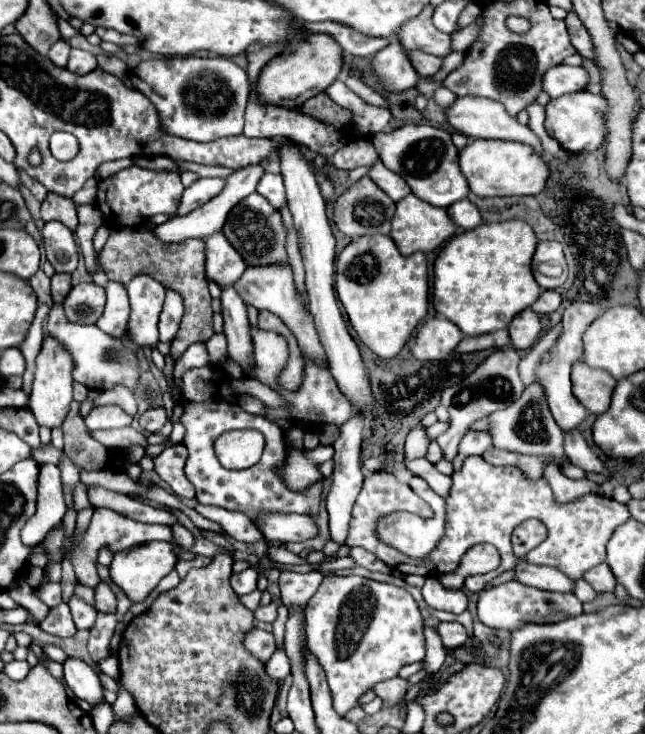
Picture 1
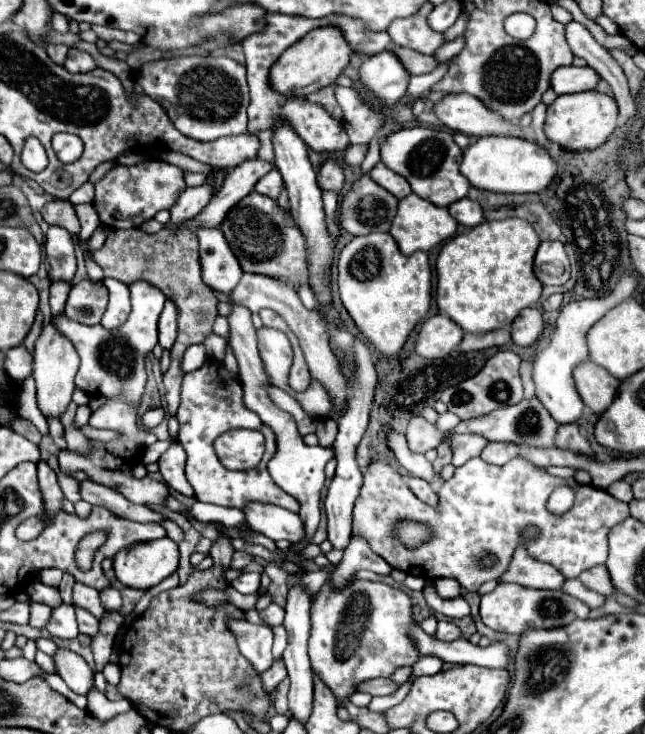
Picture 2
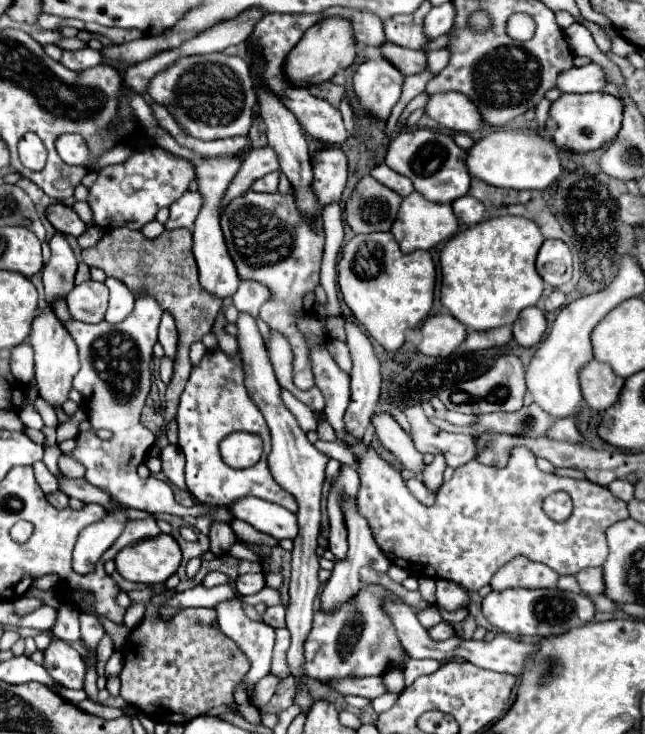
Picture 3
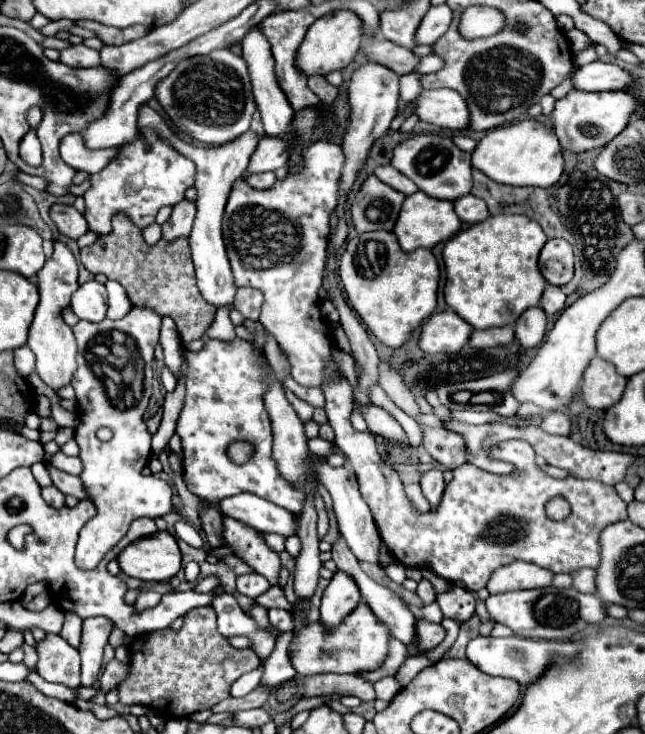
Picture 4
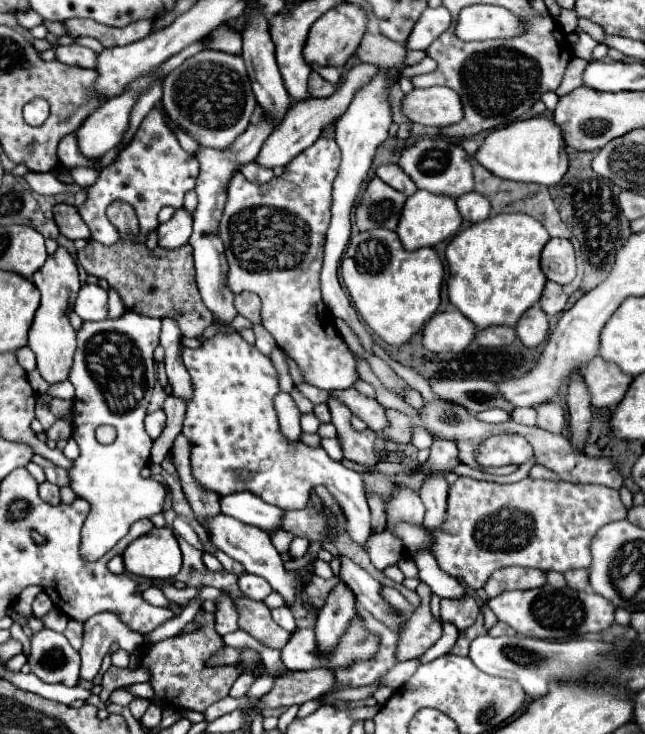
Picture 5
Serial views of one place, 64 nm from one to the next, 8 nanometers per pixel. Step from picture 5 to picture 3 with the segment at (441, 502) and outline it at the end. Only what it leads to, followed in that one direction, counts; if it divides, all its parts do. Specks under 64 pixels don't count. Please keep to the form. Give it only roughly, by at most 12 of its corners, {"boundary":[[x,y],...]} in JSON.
{"boundary":[[436,456],[424,468],[420,480],[434,494],[442,484],[444,456]]}

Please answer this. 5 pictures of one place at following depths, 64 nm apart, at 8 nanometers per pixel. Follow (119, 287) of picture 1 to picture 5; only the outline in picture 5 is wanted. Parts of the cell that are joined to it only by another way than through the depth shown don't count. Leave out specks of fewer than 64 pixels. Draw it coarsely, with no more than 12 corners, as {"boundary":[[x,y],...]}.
{"boundary":[[110,290],[110,318],[126,312],[116,290]]}

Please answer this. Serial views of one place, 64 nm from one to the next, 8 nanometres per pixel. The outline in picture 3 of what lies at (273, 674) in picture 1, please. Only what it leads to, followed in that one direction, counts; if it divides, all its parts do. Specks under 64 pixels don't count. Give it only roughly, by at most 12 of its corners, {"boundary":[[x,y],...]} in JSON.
{"boundary":[[272,674],[256,684],[248,704],[258,708],[270,702],[278,682]]}

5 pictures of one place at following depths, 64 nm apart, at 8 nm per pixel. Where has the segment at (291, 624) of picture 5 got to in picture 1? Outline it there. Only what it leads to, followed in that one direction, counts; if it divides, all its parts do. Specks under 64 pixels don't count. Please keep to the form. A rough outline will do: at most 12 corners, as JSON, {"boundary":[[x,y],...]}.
{"boundary":[[276,602],[260,606],[254,616],[262,622],[274,622],[278,616]]}

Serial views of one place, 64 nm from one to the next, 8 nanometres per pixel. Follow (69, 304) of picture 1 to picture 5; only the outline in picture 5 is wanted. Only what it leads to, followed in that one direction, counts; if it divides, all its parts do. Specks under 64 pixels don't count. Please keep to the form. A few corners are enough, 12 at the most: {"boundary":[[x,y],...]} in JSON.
{"boundary":[[84,284],[74,312],[84,320],[108,318],[108,294]]}

